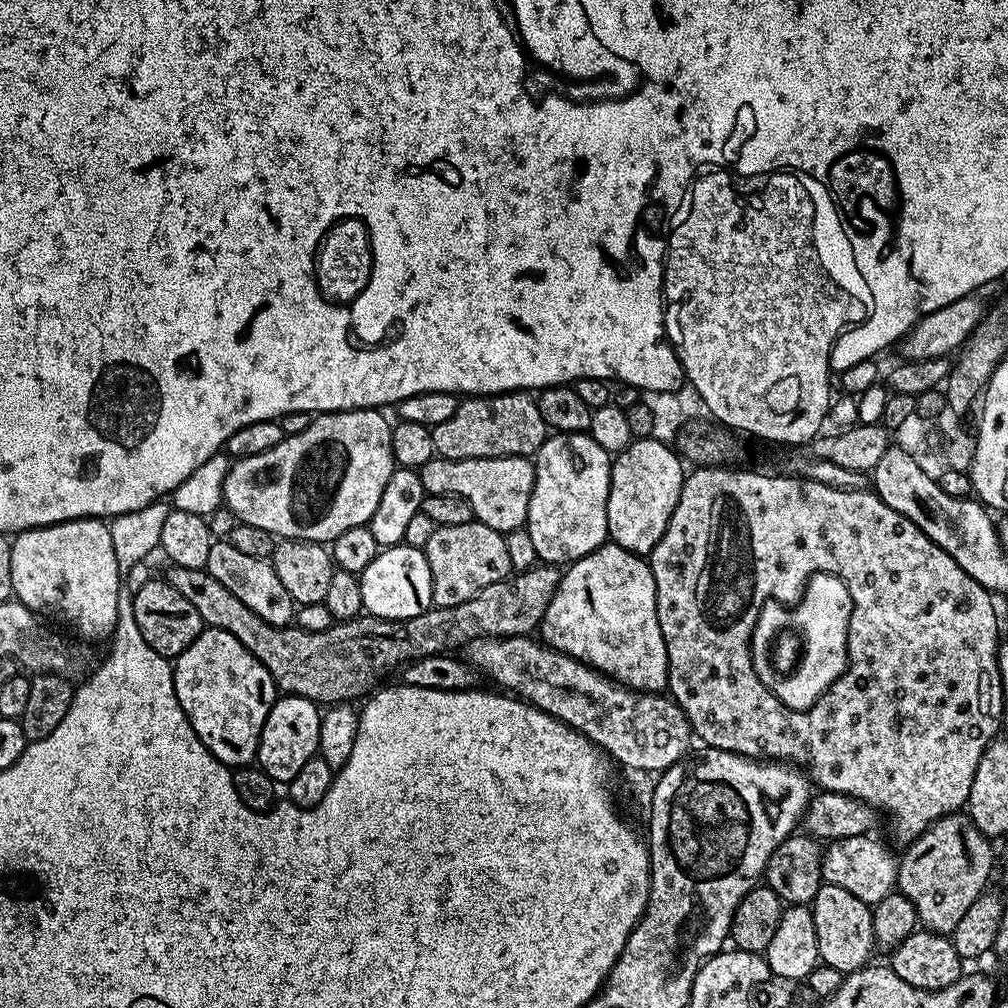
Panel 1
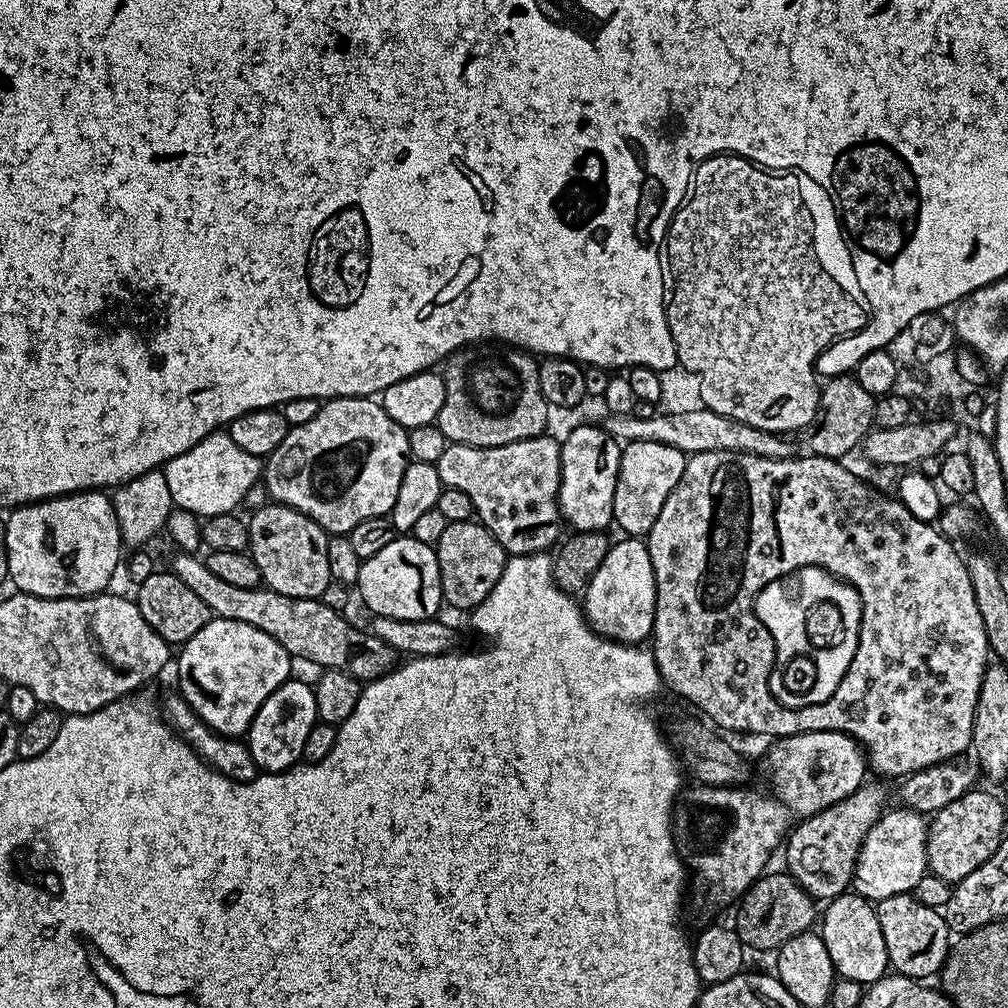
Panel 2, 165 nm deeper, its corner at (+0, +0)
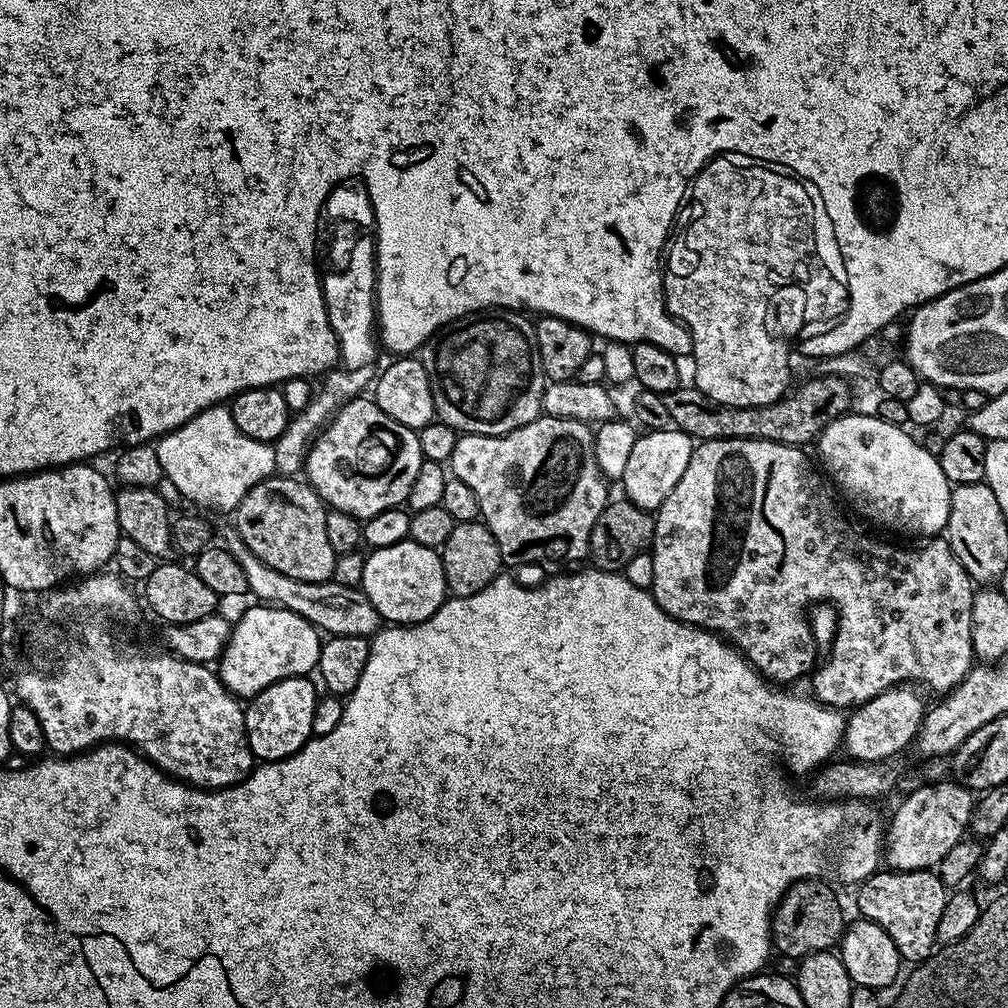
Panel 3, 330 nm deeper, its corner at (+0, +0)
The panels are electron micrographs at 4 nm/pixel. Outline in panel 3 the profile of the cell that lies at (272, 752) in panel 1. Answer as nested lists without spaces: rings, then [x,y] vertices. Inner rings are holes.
[[[291,676],[266,686],[266,690],[247,701],[244,708],[244,729],[248,735],[250,750],[257,761],[284,760],[294,755],[312,736],[318,688],[310,681],[308,676]]]

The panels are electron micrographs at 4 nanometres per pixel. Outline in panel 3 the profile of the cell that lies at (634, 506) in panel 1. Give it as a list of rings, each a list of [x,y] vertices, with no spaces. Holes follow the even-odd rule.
[[[669,426],[657,432],[645,431],[637,435],[634,450],[630,450],[630,459],[626,462],[626,470],[622,477],[623,495],[634,506],[645,508],[655,513],[657,508],[670,498],[670,490],[678,486],[678,478],[686,471],[692,457],[694,441],[675,426]]]

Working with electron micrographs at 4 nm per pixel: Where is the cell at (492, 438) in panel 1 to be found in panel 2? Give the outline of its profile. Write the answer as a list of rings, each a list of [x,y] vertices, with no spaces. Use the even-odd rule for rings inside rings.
[[[469,346],[461,351],[453,352],[446,361],[442,375],[446,386],[446,402],[442,402],[442,410],[436,419],[436,425],[446,434],[453,444],[478,446],[506,446],[510,442],[518,442],[526,438],[545,435],[548,424],[550,406],[542,394],[542,386],[538,386],[538,370],[540,365],[535,355],[523,350],[500,350],[493,356],[476,356],[477,349]]]

